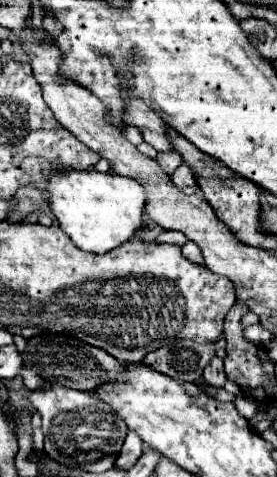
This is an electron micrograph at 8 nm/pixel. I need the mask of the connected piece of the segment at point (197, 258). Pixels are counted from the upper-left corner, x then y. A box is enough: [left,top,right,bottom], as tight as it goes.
[182,241,204,265]

